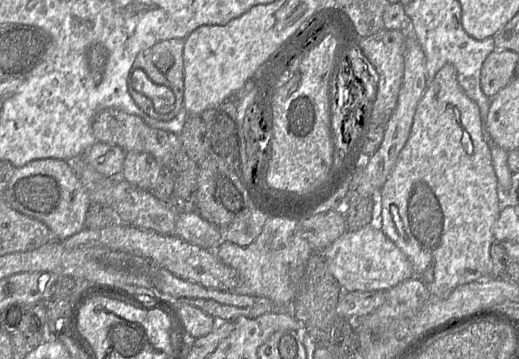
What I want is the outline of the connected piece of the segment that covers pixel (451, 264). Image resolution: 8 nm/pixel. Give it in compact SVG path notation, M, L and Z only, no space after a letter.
M445 64L435 75L420 99L413 118L409 138L398 155L396 164L381 189L382 231L392 240L410 261L414 277L426 285L433 298L447 298L458 286L491 276L490 247L494 242L493 226L501 211L498 199L498 181L495 175L489 145L483 138L478 105L470 99L458 82L457 70L452 64Z

